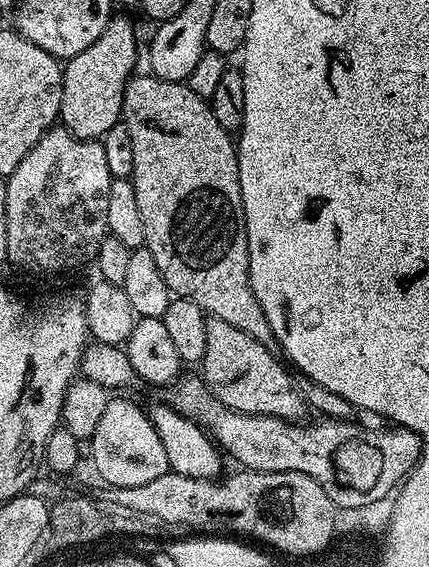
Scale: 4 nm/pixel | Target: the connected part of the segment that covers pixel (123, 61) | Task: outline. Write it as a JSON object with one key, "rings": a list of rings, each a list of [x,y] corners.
{"rings":[[[112,17],[101,36],[85,52],[66,59],[63,66],[63,95],[59,118],[62,129],[88,140],[102,139],[109,128],[120,125],[123,89],[135,66],[135,26],[127,18]]]}

